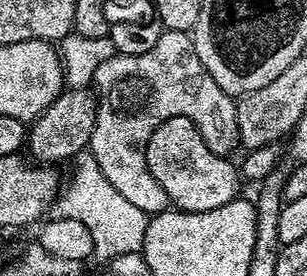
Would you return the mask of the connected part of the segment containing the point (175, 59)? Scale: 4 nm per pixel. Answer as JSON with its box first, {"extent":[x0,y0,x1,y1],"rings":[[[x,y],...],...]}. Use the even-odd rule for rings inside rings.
{"extent":[87,29,238,216],"rings":[[[162,29],[155,48],[150,48],[148,52],[143,52],[139,56],[114,53],[113,57],[103,60],[103,64],[99,64],[99,68],[93,77],[92,85],[95,87],[97,115],[95,116],[95,132],[91,132],[91,140],[87,147],[88,153],[92,154],[93,159],[99,164],[99,168],[103,168],[103,176],[107,176],[107,180],[111,180],[111,185],[115,188],[115,192],[119,192],[119,196],[124,196],[129,203],[135,204],[135,208],[143,208],[145,214],[150,216],[162,214],[165,210],[170,209],[171,206],[167,192],[163,192],[163,188],[159,188],[155,176],[151,176],[151,172],[145,166],[145,145],[151,136],[151,132],[155,132],[155,128],[159,128],[162,118],[170,118],[171,116],[183,116],[186,118],[191,123],[195,133],[205,141],[207,148],[211,148],[211,152],[229,156],[232,155],[233,149],[238,149],[237,102],[227,92],[223,92],[223,88],[219,88],[219,84],[215,84],[215,80],[211,80],[211,72],[207,72],[207,68],[203,68],[203,60],[199,60],[199,56],[195,52],[192,37],[184,30]]]}

